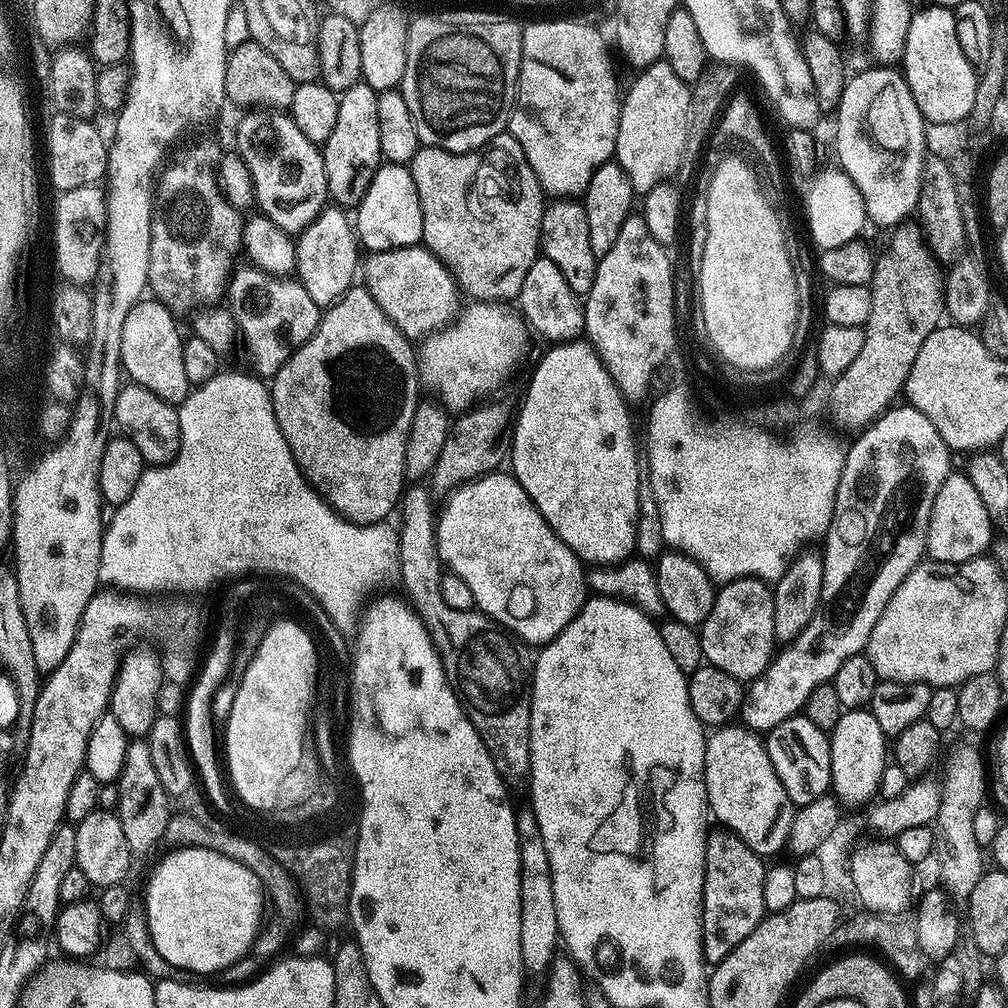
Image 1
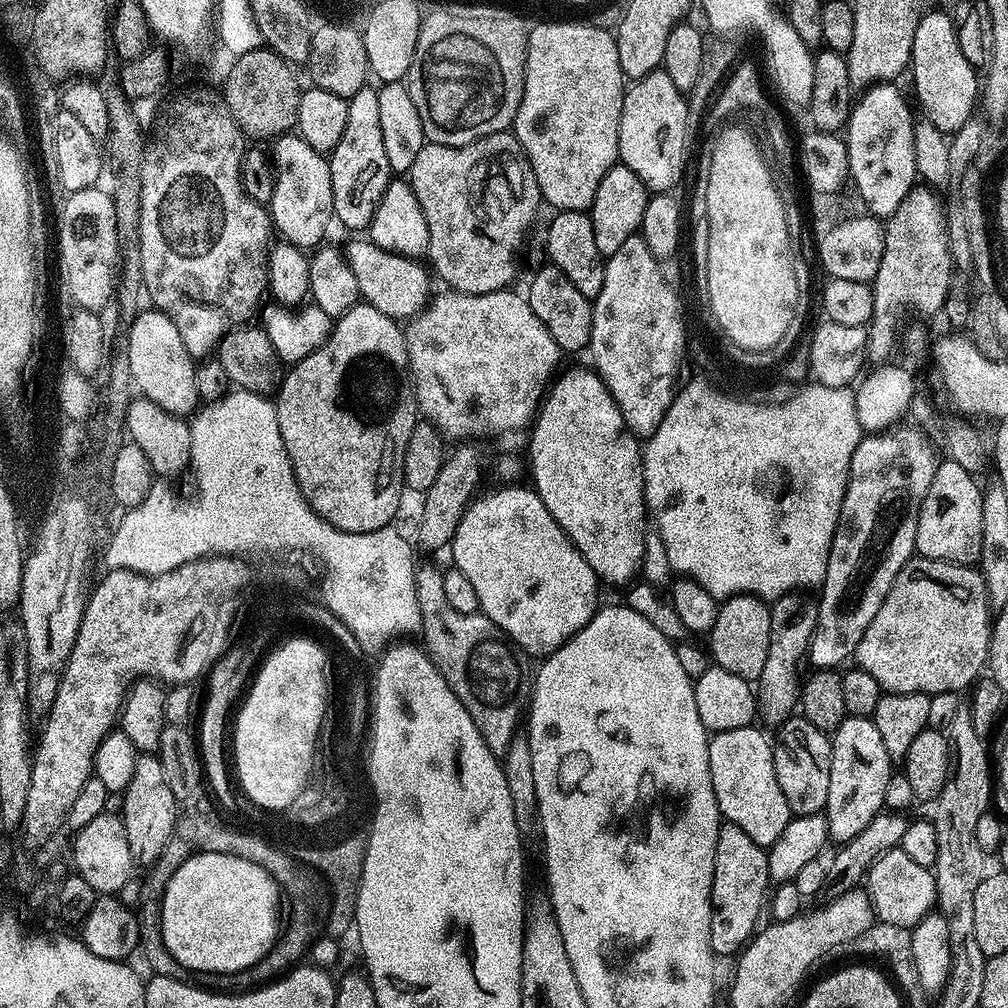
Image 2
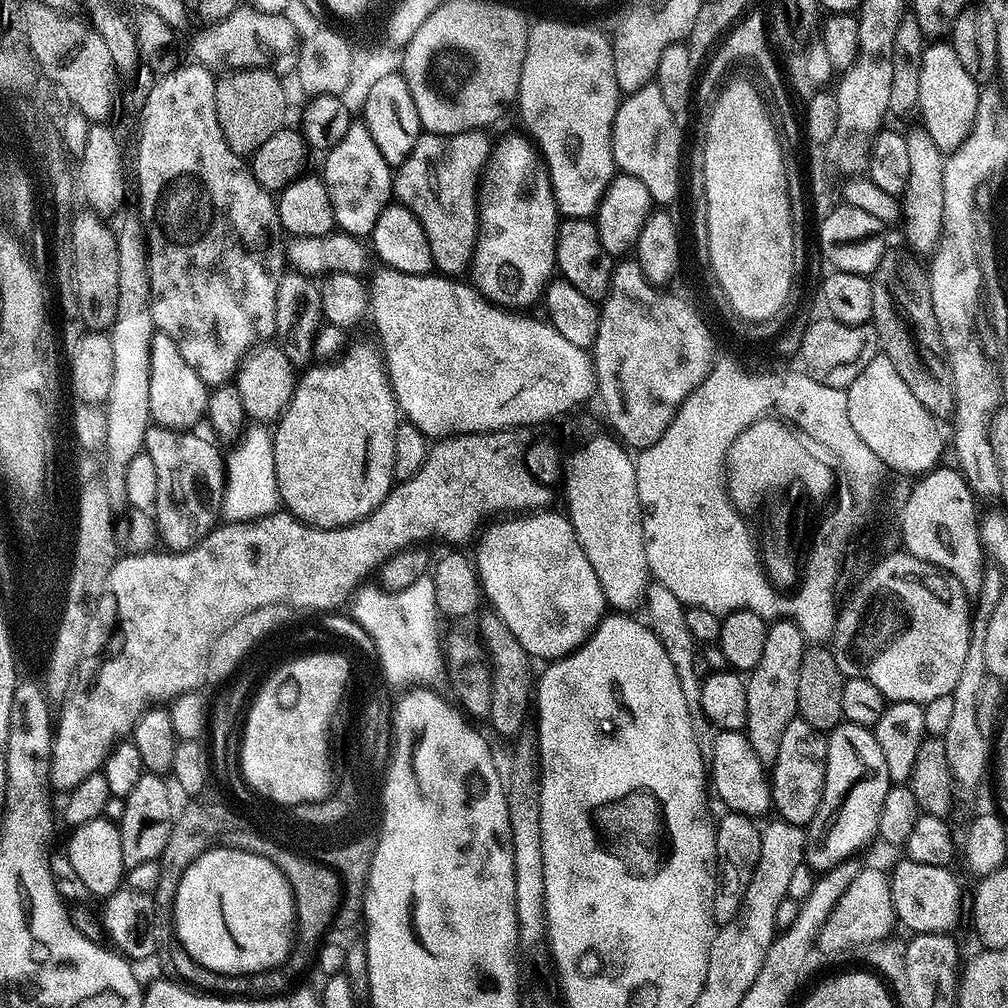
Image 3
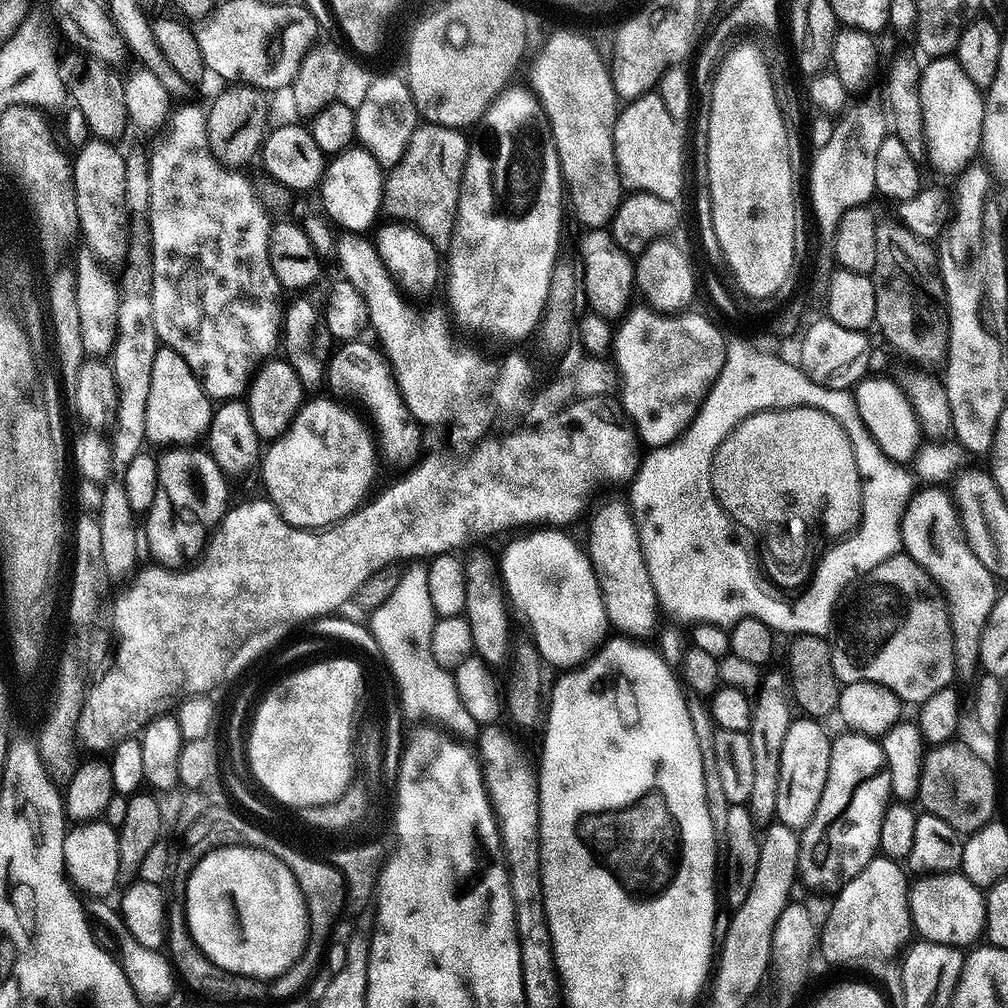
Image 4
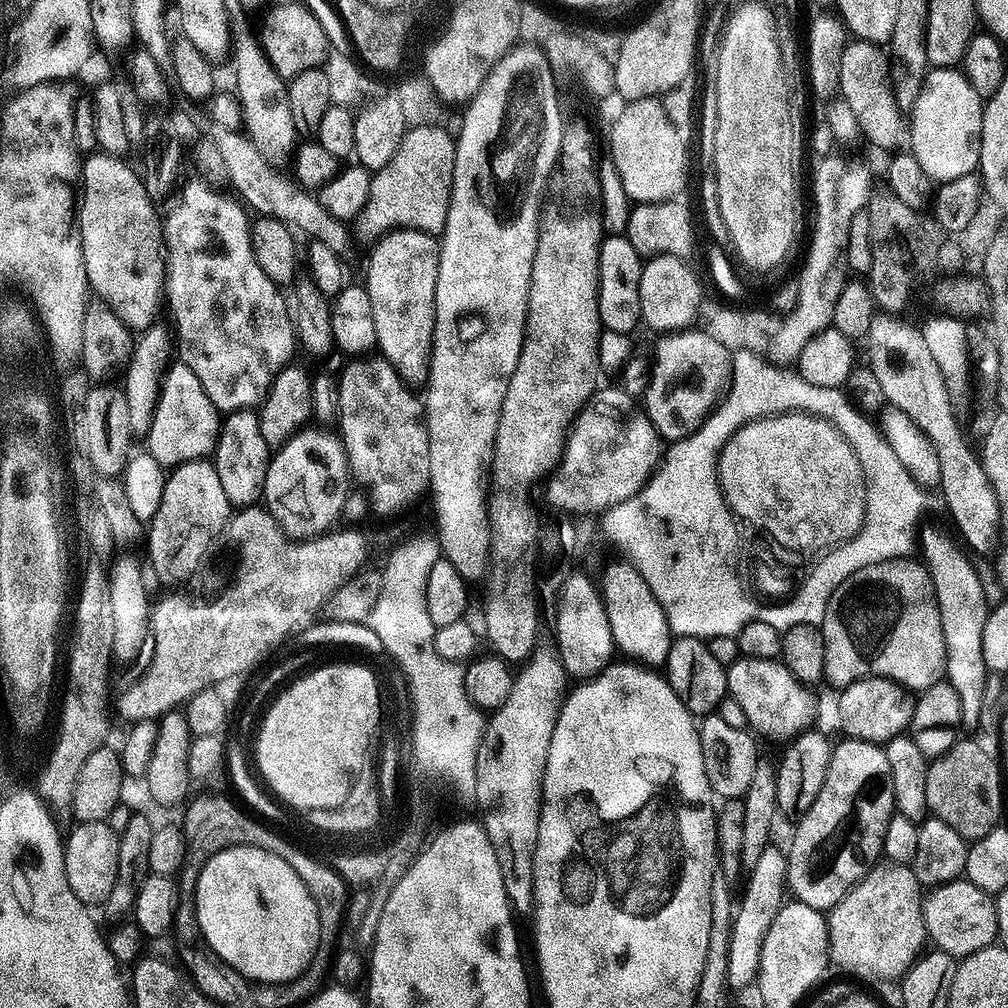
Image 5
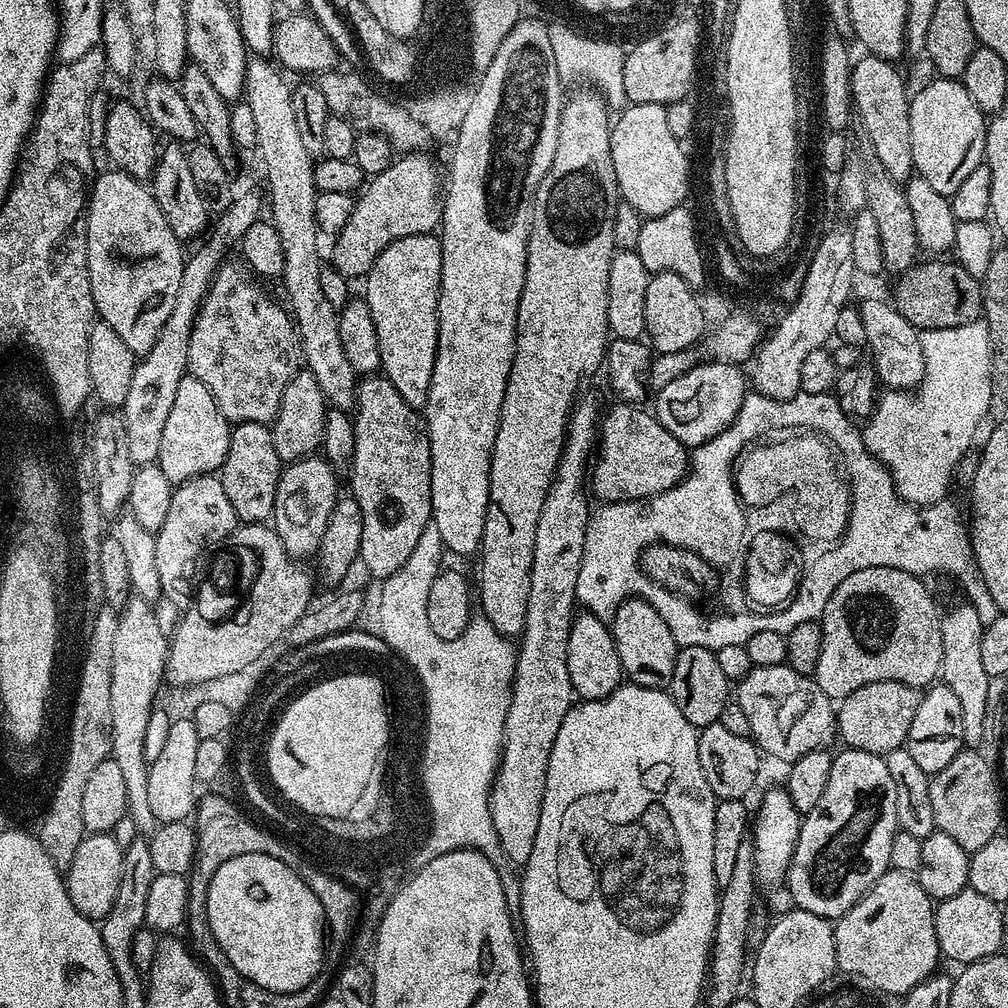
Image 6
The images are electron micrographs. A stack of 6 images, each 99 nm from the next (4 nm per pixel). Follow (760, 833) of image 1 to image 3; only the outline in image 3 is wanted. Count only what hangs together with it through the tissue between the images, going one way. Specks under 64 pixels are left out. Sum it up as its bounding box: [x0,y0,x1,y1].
[710,732,773,818]

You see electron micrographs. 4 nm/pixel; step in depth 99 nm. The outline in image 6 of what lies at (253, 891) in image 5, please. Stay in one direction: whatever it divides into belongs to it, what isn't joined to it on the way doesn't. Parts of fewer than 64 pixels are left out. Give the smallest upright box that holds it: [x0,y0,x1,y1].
[206,854,326,992]

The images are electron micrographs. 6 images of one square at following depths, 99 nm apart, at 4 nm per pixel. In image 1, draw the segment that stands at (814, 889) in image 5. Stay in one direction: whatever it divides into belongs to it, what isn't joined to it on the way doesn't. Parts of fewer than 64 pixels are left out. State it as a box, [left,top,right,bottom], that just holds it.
[830,710,890,809]

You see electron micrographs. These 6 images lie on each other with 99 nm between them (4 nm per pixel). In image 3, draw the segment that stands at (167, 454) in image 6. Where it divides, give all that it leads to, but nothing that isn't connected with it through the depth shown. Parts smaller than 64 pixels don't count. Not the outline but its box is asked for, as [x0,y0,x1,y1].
[149,332,210,430]

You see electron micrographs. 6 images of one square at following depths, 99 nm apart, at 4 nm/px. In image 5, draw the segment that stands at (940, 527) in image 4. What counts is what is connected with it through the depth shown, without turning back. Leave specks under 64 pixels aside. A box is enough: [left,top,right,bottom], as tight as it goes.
[918,524,990,730]

